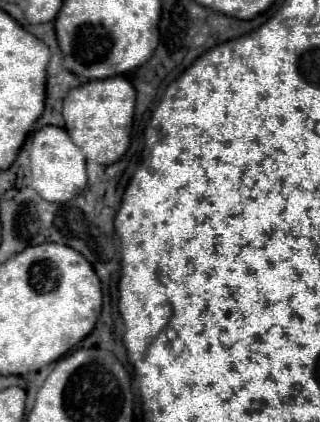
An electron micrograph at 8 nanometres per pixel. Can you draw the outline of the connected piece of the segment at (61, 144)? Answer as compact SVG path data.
M45 125L33 135L31 141L31 175L35 183L35 191L45 199L53 203L65 203L75 199L83 193L87 185L87 173L85 173L85 155L83 151L71 141L65 129Z

